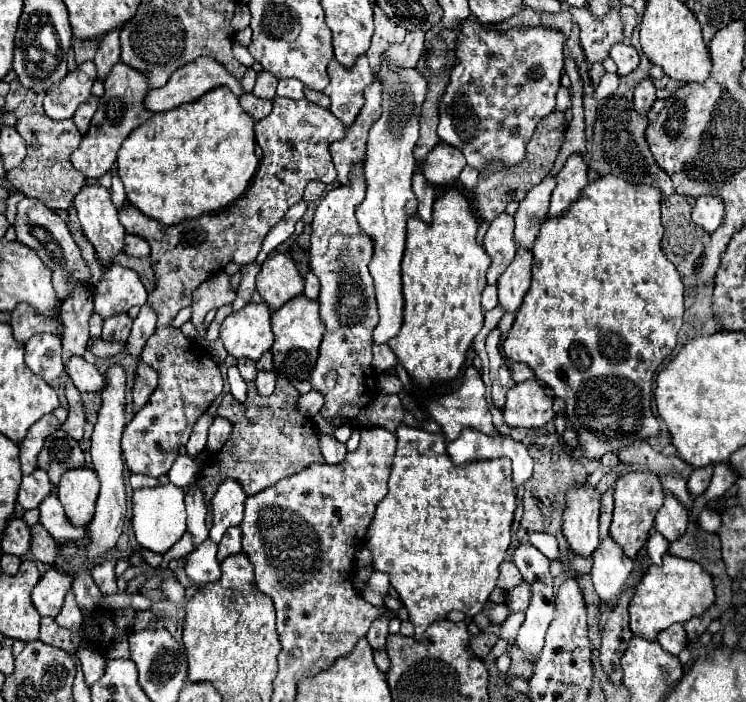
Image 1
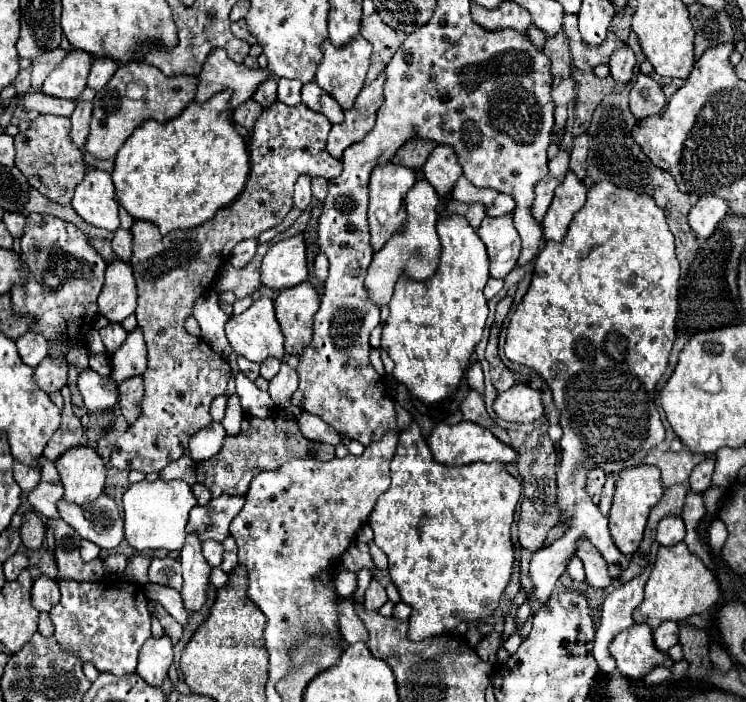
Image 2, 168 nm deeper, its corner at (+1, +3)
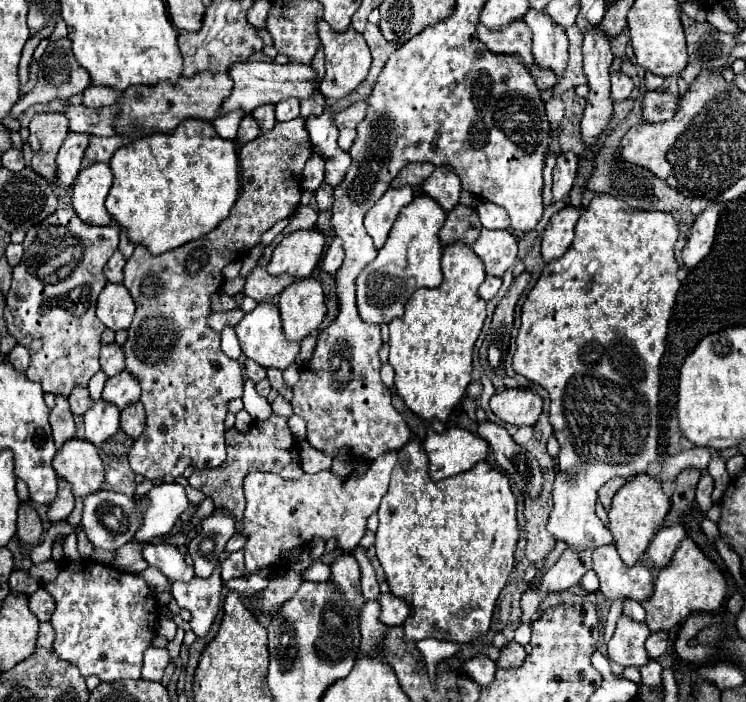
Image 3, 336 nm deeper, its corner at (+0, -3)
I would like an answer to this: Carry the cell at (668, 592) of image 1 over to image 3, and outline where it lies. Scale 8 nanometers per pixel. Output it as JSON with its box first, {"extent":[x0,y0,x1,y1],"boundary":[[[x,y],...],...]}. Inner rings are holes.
{"extent":[642,538,726,632],"boundary":[[[692,538],[680,542],[668,568],[662,568],[654,582],[654,594],[642,606],[646,610],[646,624],[650,632],[672,630],[694,612],[718,612],[726,596],[726,580],[720,568],[708,560]]]}

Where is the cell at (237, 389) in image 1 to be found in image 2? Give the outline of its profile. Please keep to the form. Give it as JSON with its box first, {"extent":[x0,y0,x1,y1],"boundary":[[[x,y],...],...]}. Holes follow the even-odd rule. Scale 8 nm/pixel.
{"extent":[233,372,273,416],"boundary":[[[237,372],[233,376],[235,380],[235,390],[237,390],[237,396],[241,400],[241,408],[247,412],[247,414],[253,414],[253,416],[267,416],[271,410],[273,410],[273,400],[267,392],[259,390],[245,374]]]}

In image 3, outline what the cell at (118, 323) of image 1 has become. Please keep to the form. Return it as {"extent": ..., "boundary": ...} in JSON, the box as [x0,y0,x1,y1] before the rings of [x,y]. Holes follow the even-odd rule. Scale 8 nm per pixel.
{"extent":[100,342,124,376],"boundary":[[[116,342],[102,346],[100,366],[102,366],[102,372],[106,372],[106,376],[116,376],[124,370],[124,352]]]}

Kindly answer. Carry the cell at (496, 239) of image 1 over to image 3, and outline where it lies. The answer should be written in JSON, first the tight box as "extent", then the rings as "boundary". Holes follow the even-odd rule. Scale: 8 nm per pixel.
{"extent":[472,230,518,278],"boundary":[[[482,230],[472,244],[476,256],[484,262],[486,274],[502,278],[502,274],[514,266],[518,258],[518,242],[508,230]]]}

